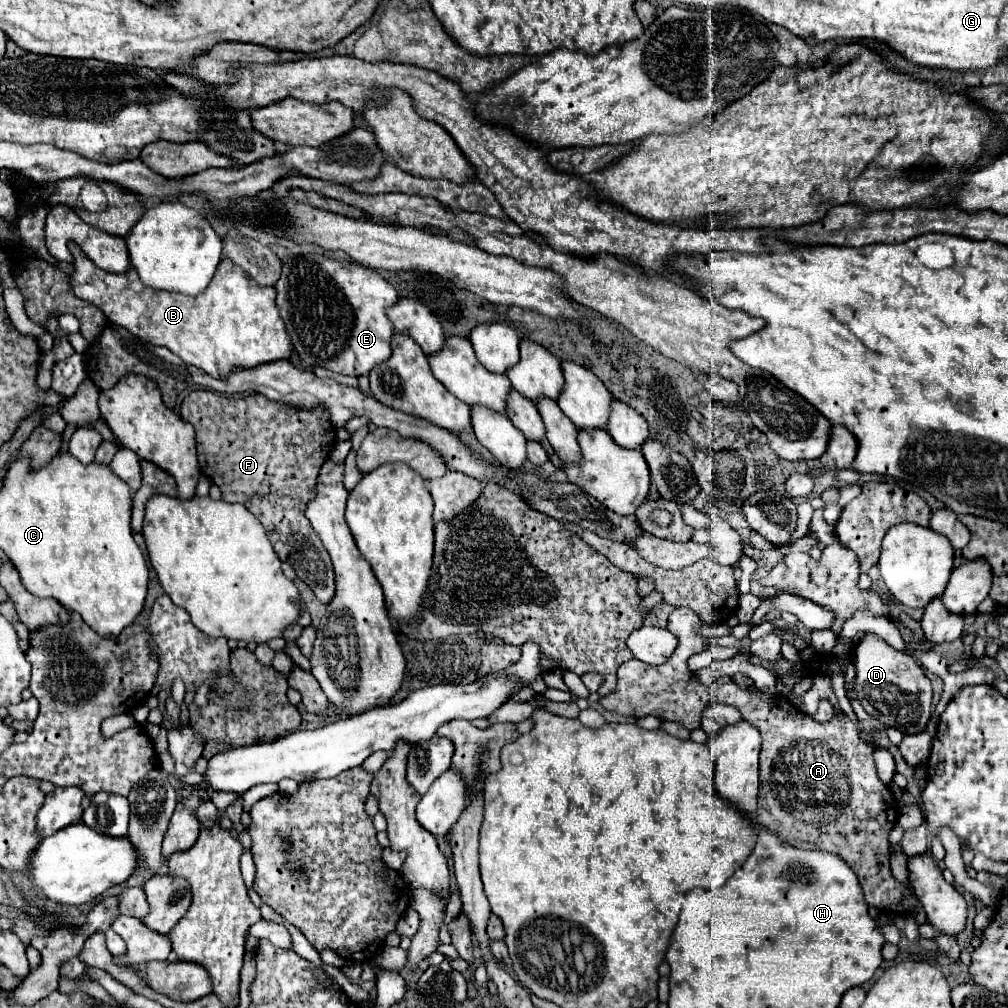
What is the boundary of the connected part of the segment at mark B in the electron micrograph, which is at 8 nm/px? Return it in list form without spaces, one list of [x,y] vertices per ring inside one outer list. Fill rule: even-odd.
[[[70,243],[74,271],[70,277],[76,297],[100,307],[106,317],[132,335],[162,345],[184,363],[204,369],[212,377],[228,379],[234,369],[254,369],[264,363],[288,359],[292,343],[276,307],[276,289],[258,287],[234,261],[222,259],[206,293],[188,297],[182,293],[148,289],[130,267],[122,275],[98,269],[76,243]]]

